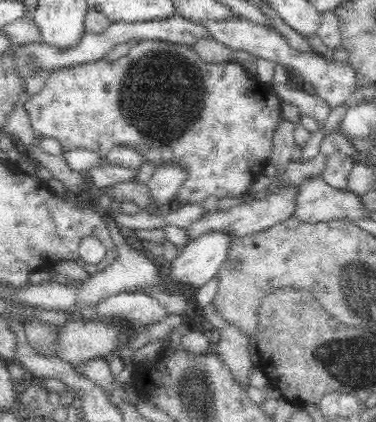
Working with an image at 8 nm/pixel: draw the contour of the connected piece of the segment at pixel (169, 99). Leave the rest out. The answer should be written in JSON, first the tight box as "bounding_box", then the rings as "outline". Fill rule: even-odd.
{"bounding_box":[22,40,285,205],"outline":[[[140,40],[130,43],[128,55],[120,59],[108,59],[107,57],[82,63],[65,68],[57,68],[51,71],[46,79],[46,83],[38,93],[29,95],[24,101],[22,110],[30,122],[32,134],[37,139],[43,137],[53,137],[60,142],[62,153],[70,153],[73,149],[86,149],[99,157],[105,157],[114,146],[124,146],[132,148],[140,154],[143,163],[148,163],[151,167],[160,169],[160,167],[178,167],[184,172],[184,181],[180,183],[178,191],[174,193],[173,200],[180,205],[188,203],[202,203],[208,197],[224,199],[224,197],[240,197],[248,191],[252,185],[263,173],[267,172],[269,159],[273,150],[274,134],[277,133],[278,126],[285,120],[282,118],[282,102],[280,98],[272,91],[270,85],[261,83],[256,75],[248,72],[246,66],[242,66],[232,59],[219,60],[218,63],[212,63],[202,59],[198,52],[190,45],[185,43],[170,43],[162,40]]]}

